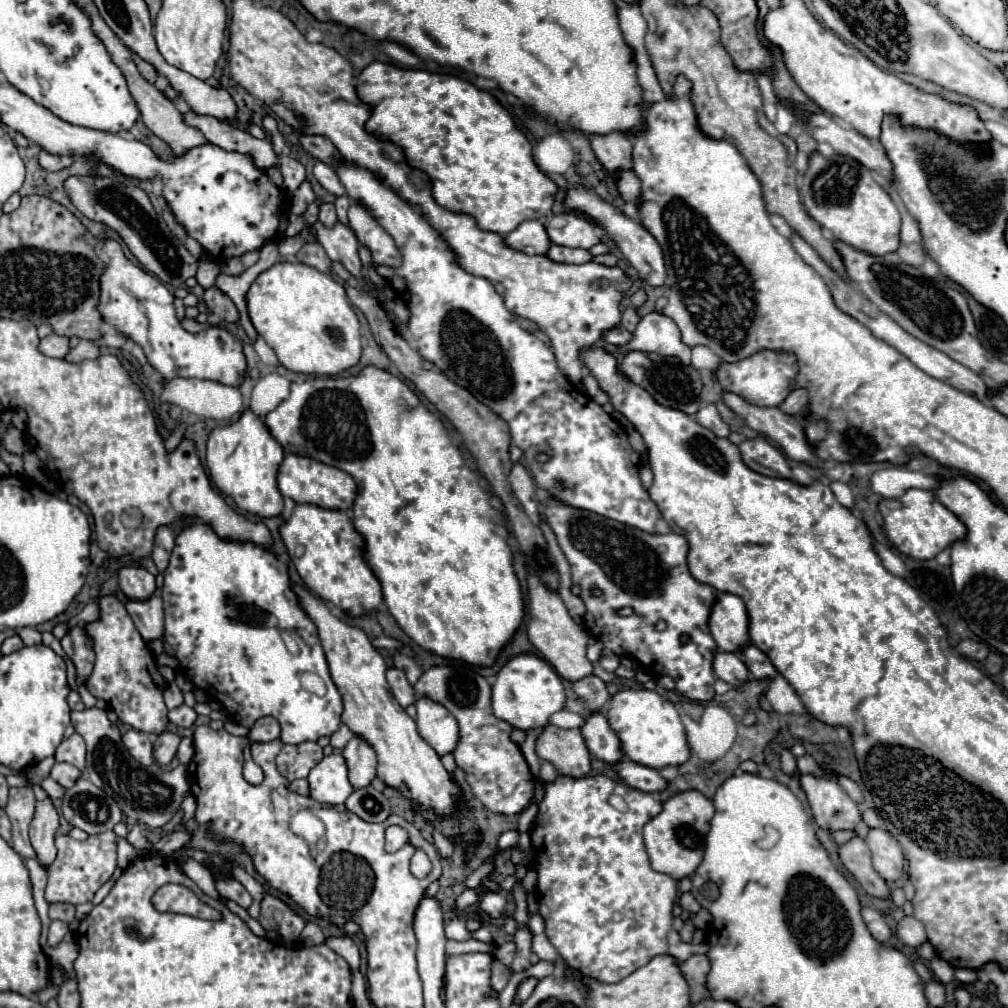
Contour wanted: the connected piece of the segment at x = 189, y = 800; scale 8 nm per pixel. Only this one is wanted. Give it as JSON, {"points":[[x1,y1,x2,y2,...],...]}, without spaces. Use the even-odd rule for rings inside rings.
{"points":[[191,792,186,793,186,795,184,795,184,801,182,803,182,811,184,813,183,819,182,819,182,824,183,826,186,826,186,823,194,818,195,816,195,812,196,812,196,808,197,808,197,803,196,803,196,799,193,798,194,796,192,795]]}

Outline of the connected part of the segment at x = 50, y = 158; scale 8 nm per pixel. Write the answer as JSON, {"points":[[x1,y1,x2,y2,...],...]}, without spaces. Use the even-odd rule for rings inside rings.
{"points":[[40,151,38,161,40,161,40,165,42,165,46,171,58,171,58,169,64,169,64,167,72,165,74,155,52,155,52,153,48,153,48,151]]}

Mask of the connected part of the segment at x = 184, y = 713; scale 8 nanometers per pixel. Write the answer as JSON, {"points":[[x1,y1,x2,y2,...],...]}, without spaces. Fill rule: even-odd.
{"points":[[180,705,180,707,176,707,176,709,172,709,168,713,168,719,172,723,176,723,178,727,192,727,192,723,196,721,196,717,198,717,196,711,190,709,190,707,186,707,186,705]]}

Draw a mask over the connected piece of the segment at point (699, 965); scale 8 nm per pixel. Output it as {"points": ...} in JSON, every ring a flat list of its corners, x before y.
{"points":[[692,955,690,959,686,959,682,963,682,975,686,977,686,981,690,985,692,1003,698,1003,708,997,708,989,706,989,708,971,710,971,708,955]]}

